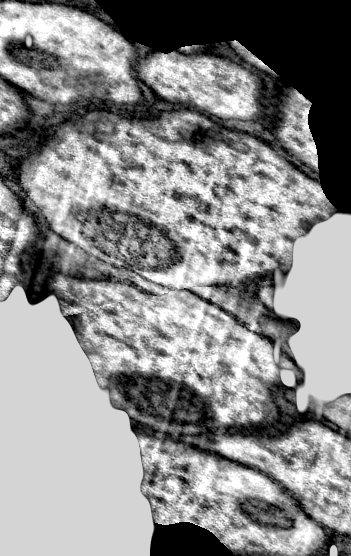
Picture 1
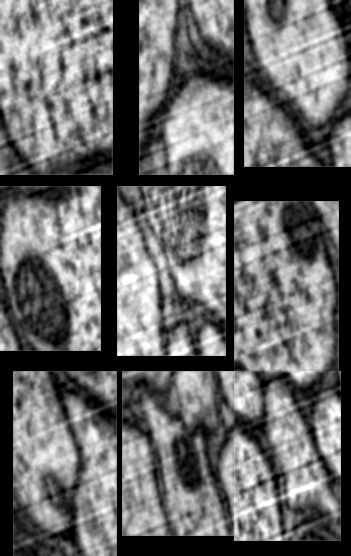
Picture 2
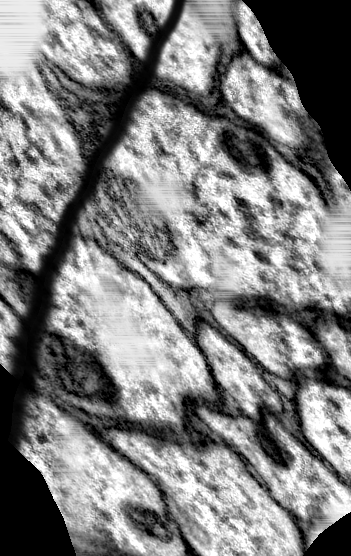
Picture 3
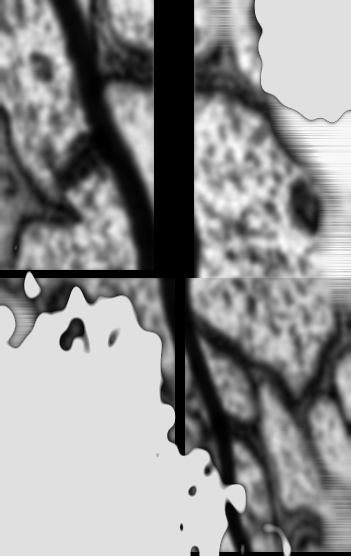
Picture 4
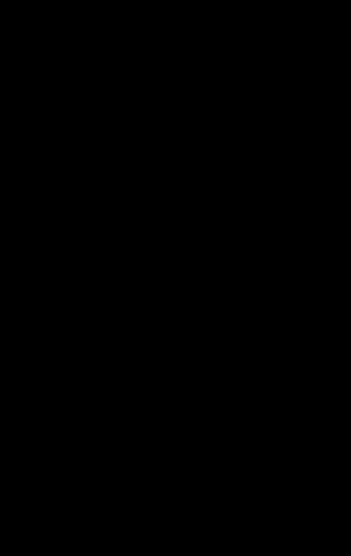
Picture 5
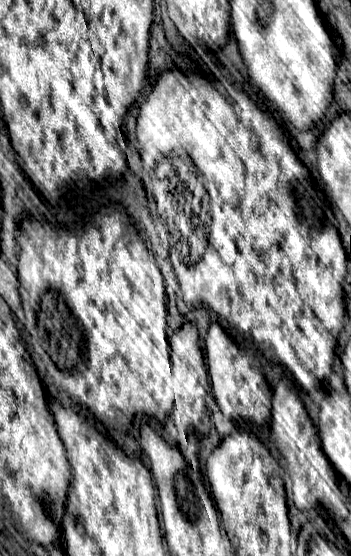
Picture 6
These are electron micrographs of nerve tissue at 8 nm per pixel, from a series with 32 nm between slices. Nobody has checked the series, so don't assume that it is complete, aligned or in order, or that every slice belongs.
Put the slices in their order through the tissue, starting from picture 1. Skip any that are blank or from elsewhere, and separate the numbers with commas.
1, 4, 3, 2, 6

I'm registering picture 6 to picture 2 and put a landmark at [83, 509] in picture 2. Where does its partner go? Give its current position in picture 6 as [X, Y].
[75, 524]

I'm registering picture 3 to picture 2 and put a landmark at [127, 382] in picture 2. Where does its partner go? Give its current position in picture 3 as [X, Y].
[174, 406]

